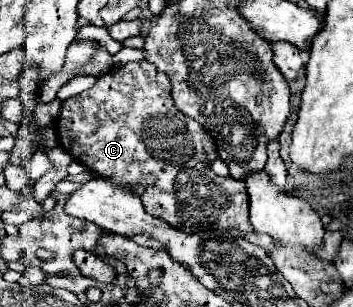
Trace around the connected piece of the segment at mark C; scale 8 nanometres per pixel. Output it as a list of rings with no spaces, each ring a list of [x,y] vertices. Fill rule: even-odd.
[[[135,61],[135,63],[127,63],[127,65],[123,65],[123,67],[113,67],[109,73],[97,77],[97,83],[95,83],[91,89],[83,91],[83,93],[79,93],[79,95],[73,95],[71,99],[65,99],[65,101],[61,103],[61,113],[59,113],[59,119],[57,119],[57,133],[59,133],[59,143],[61,143],[61,147],[63,147],[67,153],[71,153],[71,157],[73,157],[75,161],[83,163],[83,165],[85,165],[89,171],[93,171],[99,179],[109,179],[109,181],[113,181],[113,183],[117,183],[117,185],[123,183],[131,193],[135,193],[137,197],[141,197],[143,207],[145,207],[145,211],[147,211],[149,215],[153,215],[153,217],[157,217],[157,219],[173,225],[173,229],[181,229],[183,233],[201,233],[201,231],[205,231],[205,229],[215,229],[215,227],[217,227],[217,229],[223,229],[223,231],[239,231],[239,233],[253,233],[253,231],[255,231],[253,225],[249,223],[249,195],[247,195],[245,183],[243,183],[243,181],[237,181],[237,179],[233,179],[233,177],[217,177],[217,175],[209,169],[211,159],[217,157],[217,149],[215,149],[213,139],[209,137],[209,133],[207,133],[201,125],[197,125],[197,121],[185,117],[185,115],[173,105],[173,99],[171,99],[171,83],[169,83],[167,75],[165,75],[165,73],[157,73],[155,65],[149,65],[147,61]],[[143,173],[153,173],[153,175],[157,177],[155,187],[145,189],[145,191],[139,191],[137,185],[139,185],[139,177],[141,177]]]

